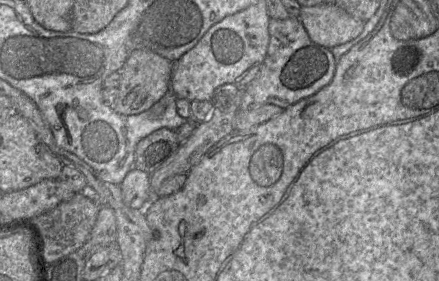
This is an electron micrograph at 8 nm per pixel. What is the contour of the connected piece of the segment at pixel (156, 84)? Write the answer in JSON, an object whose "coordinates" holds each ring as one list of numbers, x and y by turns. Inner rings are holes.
{"coordinates":[[150,50,133,51,119,70,118,95,112,109,120,115,136,115,150,109,170,90,173,66,173,62]]}

